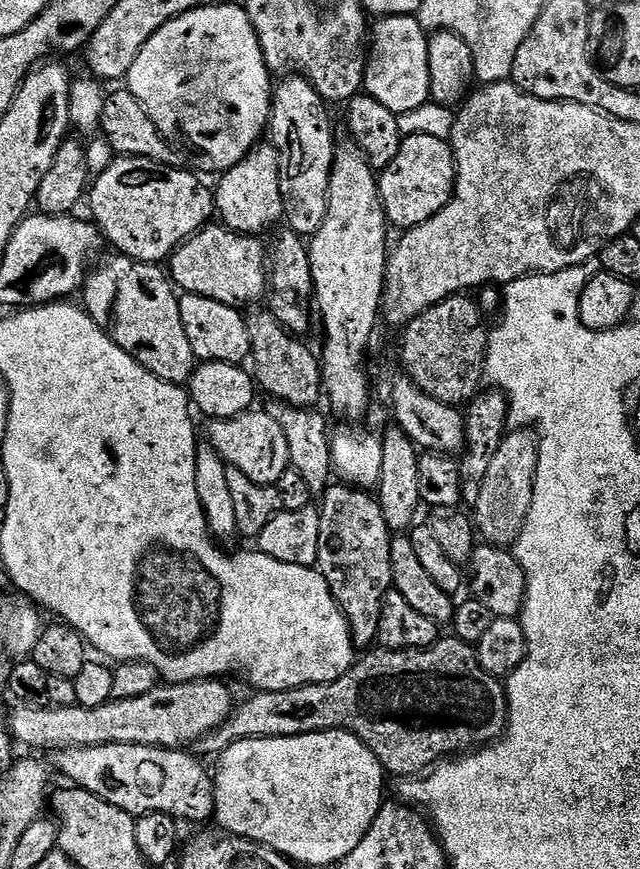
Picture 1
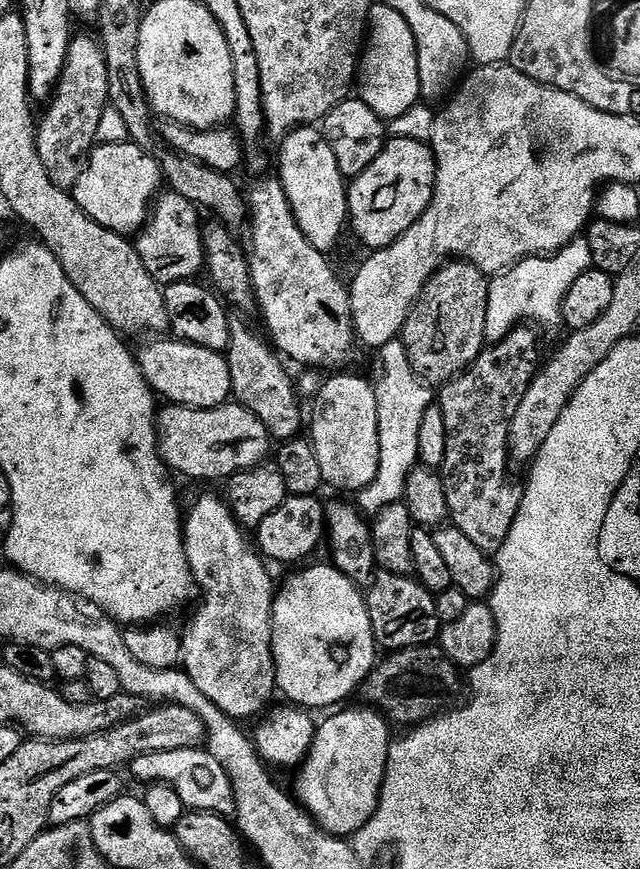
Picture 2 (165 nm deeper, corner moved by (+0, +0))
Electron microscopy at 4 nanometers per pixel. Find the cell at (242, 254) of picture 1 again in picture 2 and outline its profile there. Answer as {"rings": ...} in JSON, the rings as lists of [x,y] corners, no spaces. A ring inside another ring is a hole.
{"rings":[[[171,190],[159,193],[150,219],[135,237],[136,253],[142,258],[142,266],[150,270],[156,283],[161,286],[192,280],[205,271],[204,238],[202,235],[201,209],[190,203],[182,194]]]}

